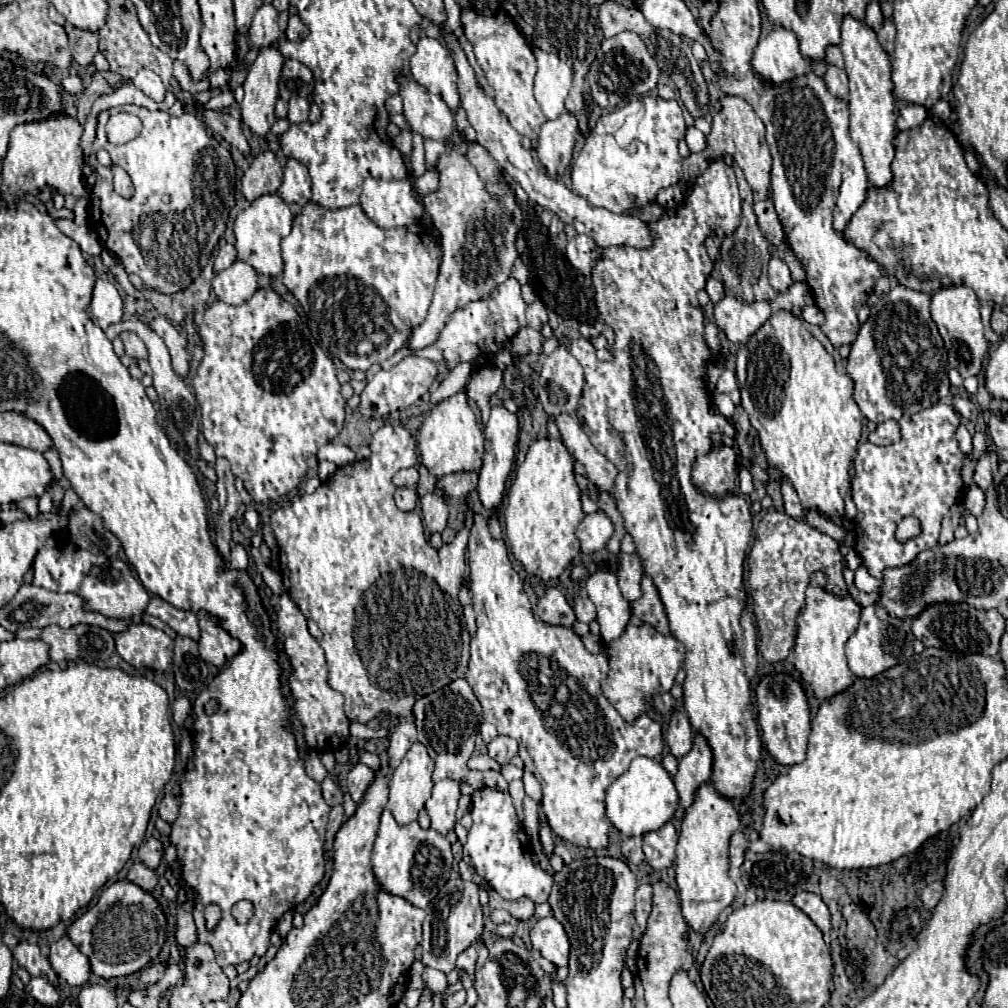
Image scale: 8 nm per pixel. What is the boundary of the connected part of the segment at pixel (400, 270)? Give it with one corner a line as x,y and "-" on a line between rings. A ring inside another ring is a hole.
310,201
302,207
302,213
294,217
292,233
282,239
282,259
282,281
300,301
308,319
316,323
324,347
328,347
328,351
336,355
348,369
368,371
374,363
382,363
400,347
404,347
410,331
426,319
442,251
440,245
434,243
426,233
410,231
408,227
380,229
366,217
360,205
330,211

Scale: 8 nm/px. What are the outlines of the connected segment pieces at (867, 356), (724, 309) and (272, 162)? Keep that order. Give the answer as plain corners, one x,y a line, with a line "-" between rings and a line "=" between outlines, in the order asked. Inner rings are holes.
898,285
890,293
880,297
880,301
872,307
868,321
860,325
858,337
852,343
850,355
846,359
846,373
854,383
852,397
868,421
898,421
904,413
918,413
938,401
938,387
948,379
948,355
938,335
938,329
930,319
928,305
930,295
=
724,295
714,303
716,325
732,343
746,343
770,317
770,303
744,303
734,295
=
272,151
258,155
242,177
242,193
252,203
262,195
276,193
282,185
282,165

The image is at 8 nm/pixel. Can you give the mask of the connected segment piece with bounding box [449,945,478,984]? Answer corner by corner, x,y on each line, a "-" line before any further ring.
470,945
464,953
458,955
458,959
456,959
456,967
449,973
454,974
454,984
458,981
459,969
466,969
470,975
474,973
476,959
478,959
478,955
476,955
476,947
474,947
474,945

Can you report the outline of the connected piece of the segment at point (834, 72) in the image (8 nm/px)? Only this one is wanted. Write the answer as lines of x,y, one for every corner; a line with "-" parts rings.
828,65
828,71
824,75
824,81
826,81
826,87
828,91
842,99
842,101
848,101
848,77
846,77
846,71
844,69
838,69
834,65

